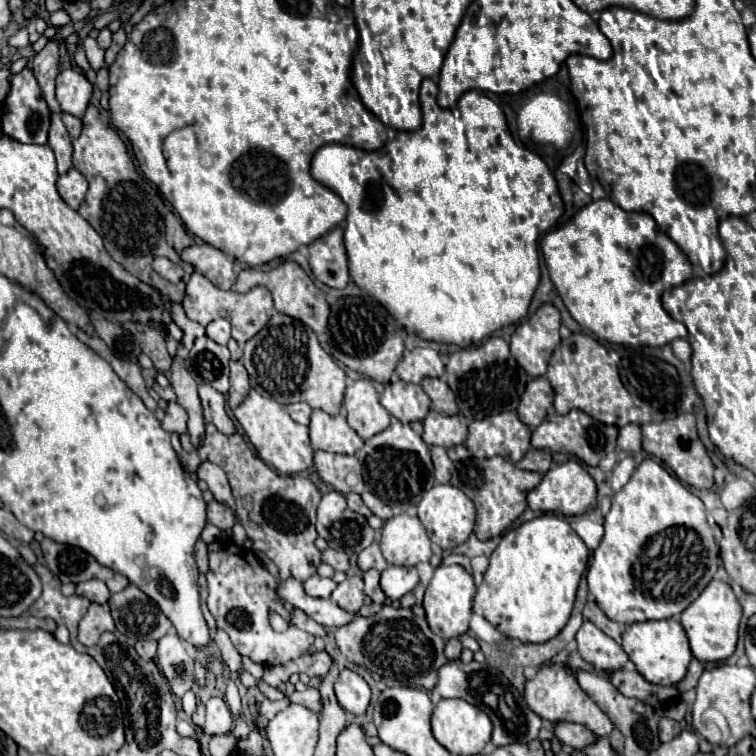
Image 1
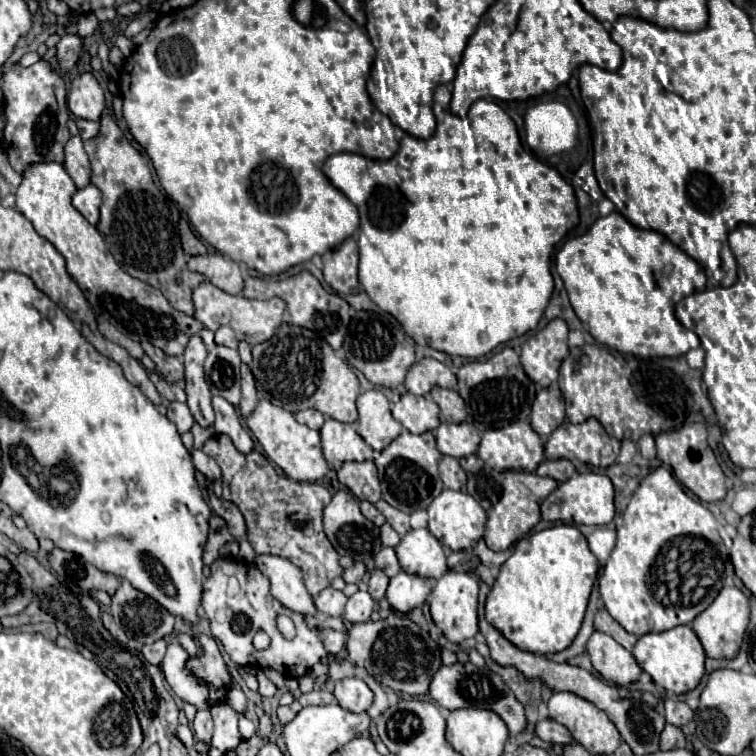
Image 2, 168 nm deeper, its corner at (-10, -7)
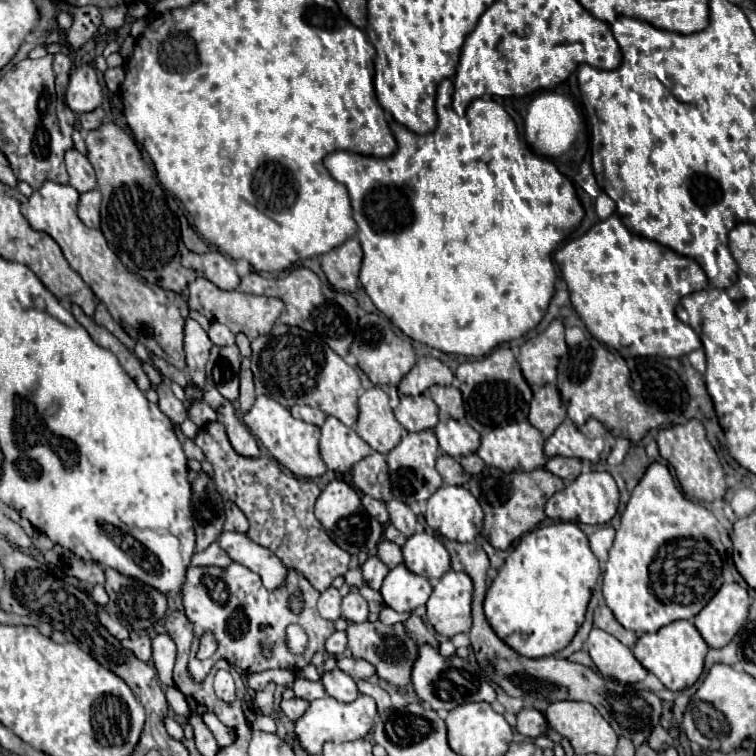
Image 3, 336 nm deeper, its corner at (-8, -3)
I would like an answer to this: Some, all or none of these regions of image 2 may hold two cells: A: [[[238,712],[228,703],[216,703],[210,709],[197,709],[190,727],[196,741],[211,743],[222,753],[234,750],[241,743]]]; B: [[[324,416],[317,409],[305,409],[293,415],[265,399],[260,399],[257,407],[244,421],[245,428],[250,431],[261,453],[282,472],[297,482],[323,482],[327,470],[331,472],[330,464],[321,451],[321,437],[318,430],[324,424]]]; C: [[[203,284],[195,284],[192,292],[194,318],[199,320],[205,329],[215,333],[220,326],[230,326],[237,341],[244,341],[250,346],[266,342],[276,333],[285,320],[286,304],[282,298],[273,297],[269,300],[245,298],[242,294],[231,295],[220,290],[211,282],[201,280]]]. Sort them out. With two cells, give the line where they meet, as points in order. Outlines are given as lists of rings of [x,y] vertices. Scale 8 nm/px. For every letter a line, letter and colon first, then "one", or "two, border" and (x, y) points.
A: two, border (210, 709), (213, 722), (211, 742)
B: two, border (295, 415), (298, 421), (317, 430)
C: one

